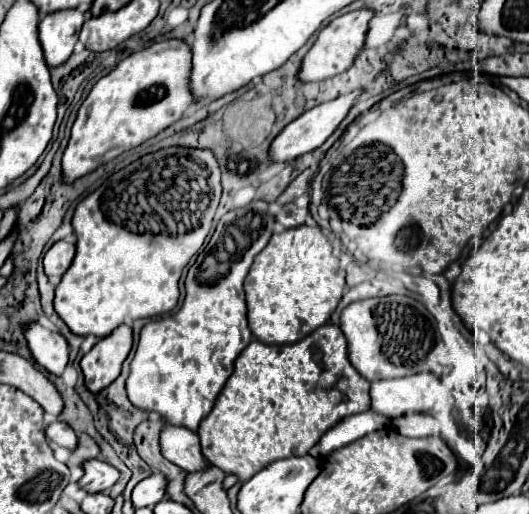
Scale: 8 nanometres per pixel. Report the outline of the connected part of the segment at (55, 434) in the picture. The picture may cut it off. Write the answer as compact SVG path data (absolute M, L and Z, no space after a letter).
M53 421L47 427L47 437L49 437L49 441L53 441L53 443L69 449L69 451L73 451L77 447L75 431L67 423L63 423L63 421Z

